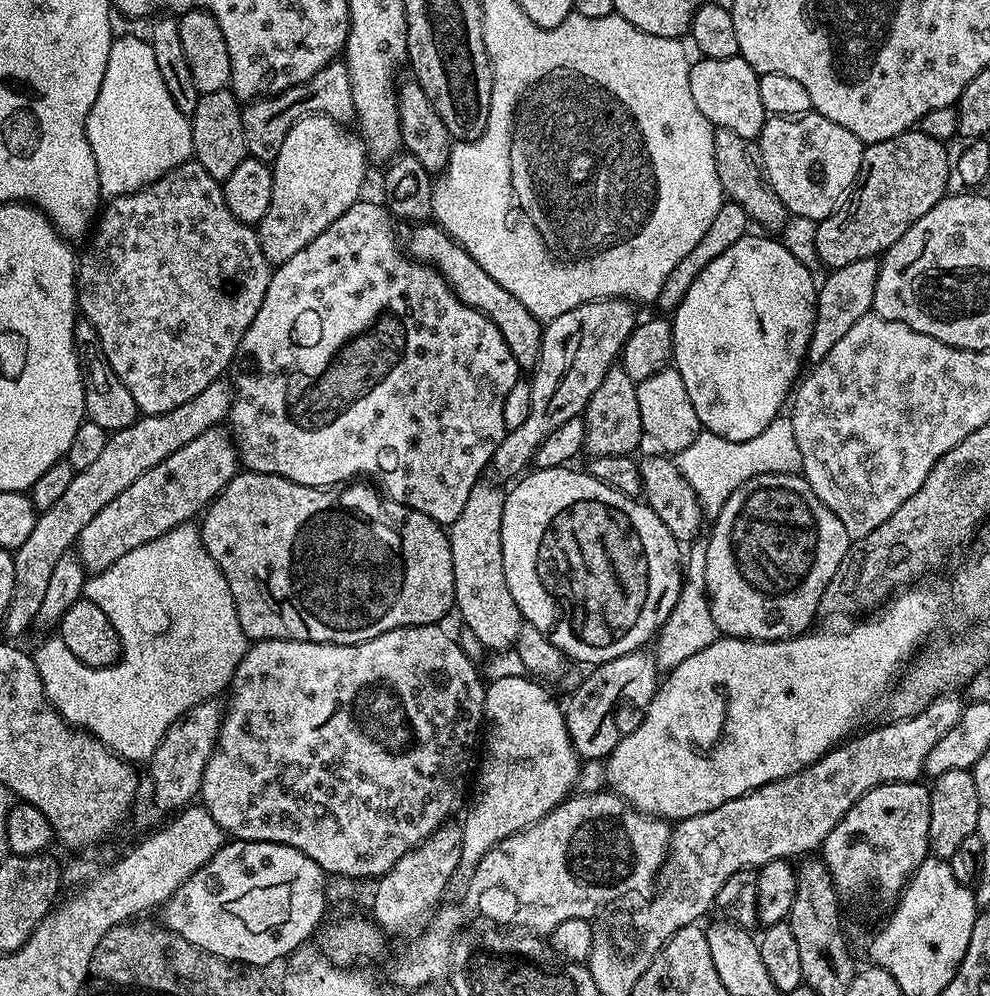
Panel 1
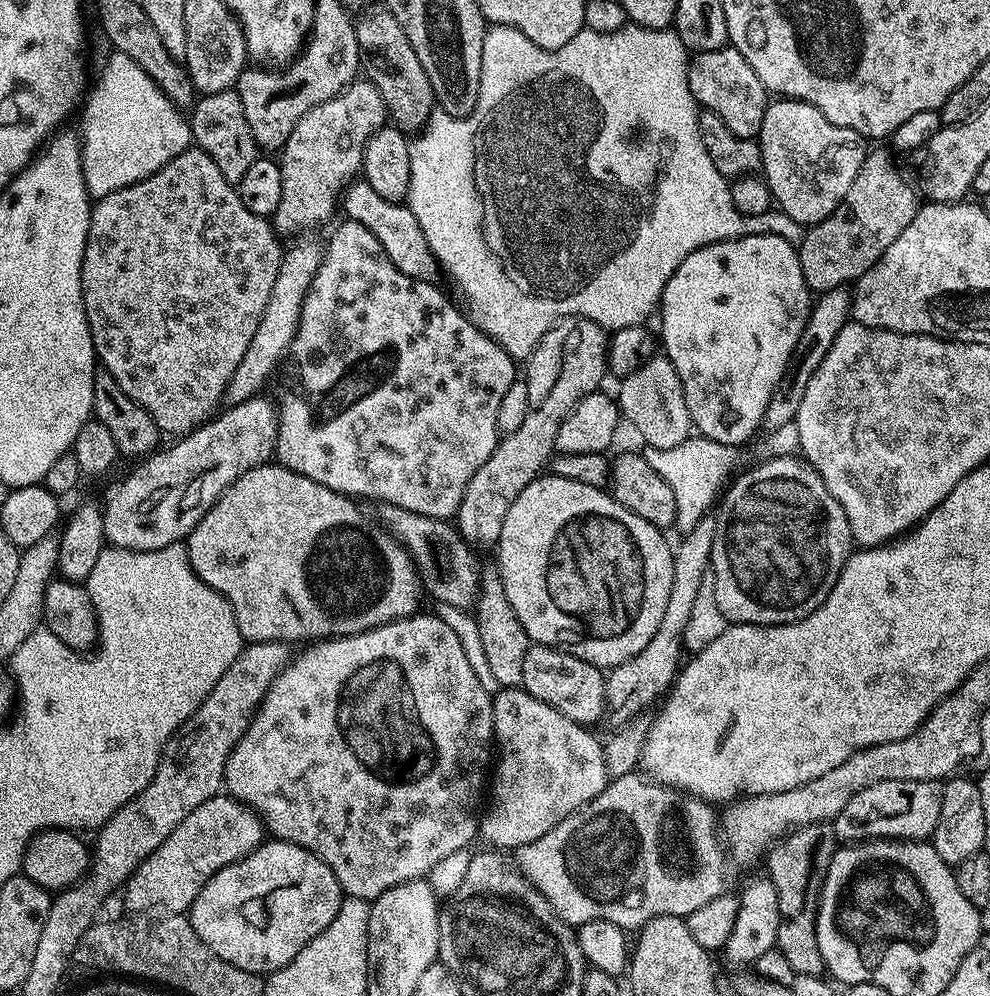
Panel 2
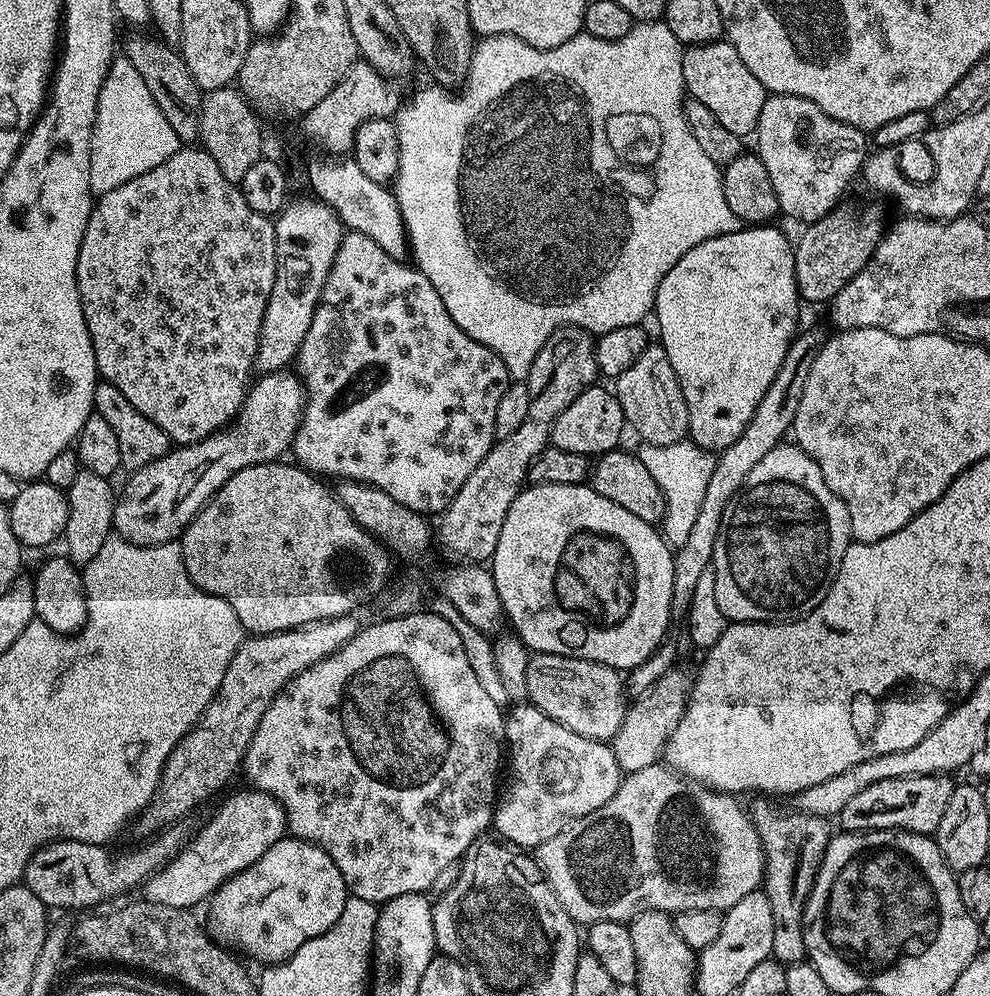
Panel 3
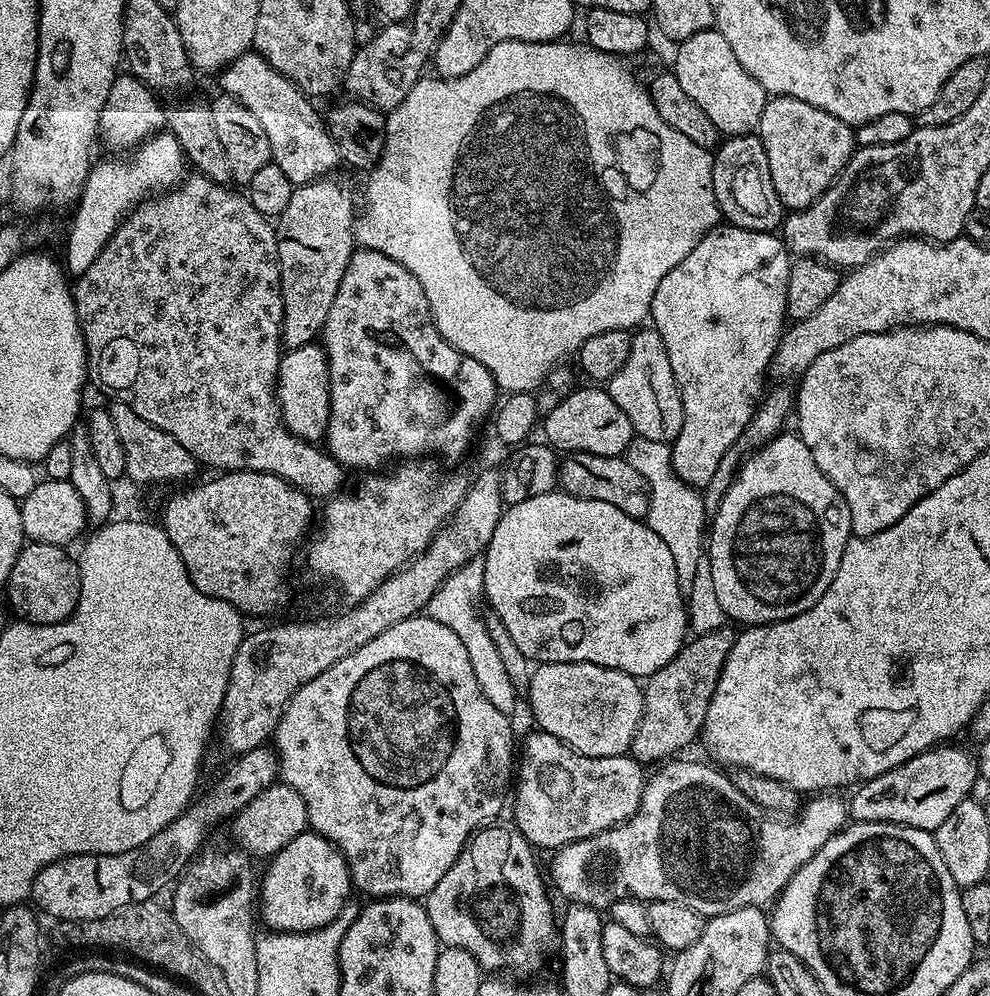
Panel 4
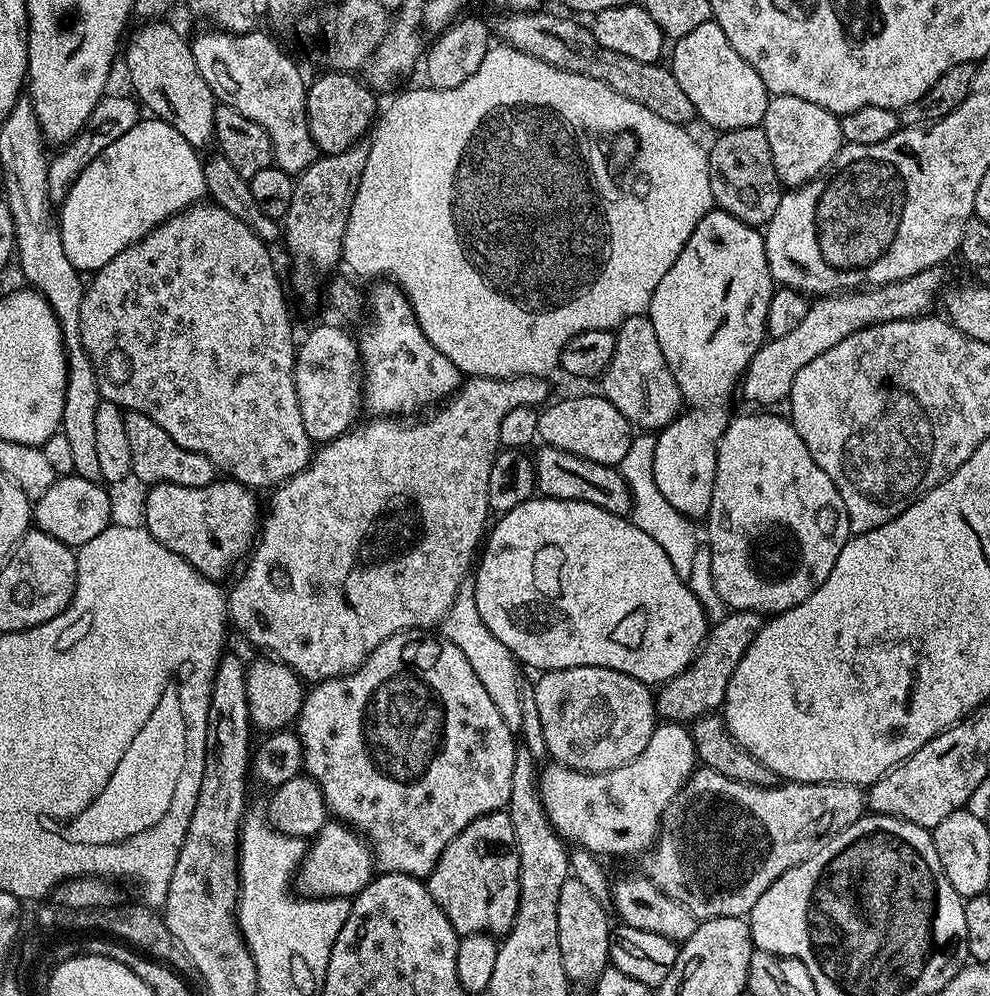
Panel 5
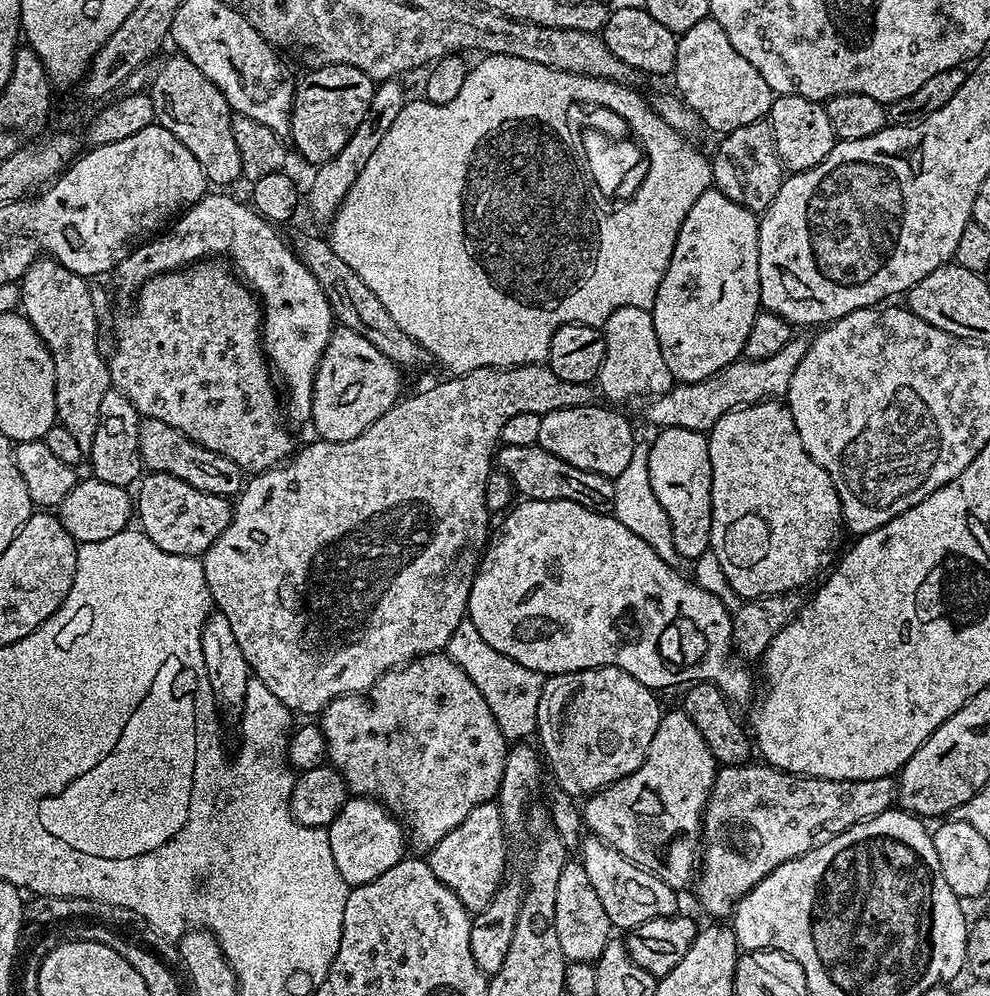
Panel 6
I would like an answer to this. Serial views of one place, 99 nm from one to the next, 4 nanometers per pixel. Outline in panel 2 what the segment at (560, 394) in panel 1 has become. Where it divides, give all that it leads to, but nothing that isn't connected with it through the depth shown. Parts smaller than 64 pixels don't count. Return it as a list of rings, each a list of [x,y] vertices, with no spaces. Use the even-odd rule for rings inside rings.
[[[566,316],[552,325],[548,333],[538,342],[526,361],[530,410],[518,430],[507,433],[497,443],[494,454],[470,478],[466,494],[462,494],[460,510],[454,520],[460,535],[469,542],[482,540],[499,541],[506,510],[514,506],[514,498],[530,486],[536,477],[549,467],[556,452],[558,426],[586,398],[586,394],[597,391],[608,368],[608,342],[610,336],[601,325],[585,316]]]

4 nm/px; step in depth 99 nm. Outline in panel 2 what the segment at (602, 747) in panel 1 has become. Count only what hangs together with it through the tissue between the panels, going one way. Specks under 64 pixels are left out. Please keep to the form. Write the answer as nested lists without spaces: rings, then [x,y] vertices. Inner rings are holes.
[[[706,518],[694,526],[694,530],[683,533],[684,541],[675,545],[672,561],[674,562],[674,582],[670,586],[670,598],[666,598],[666,614],[662,614],[662,622],[658,622],[658,630],[654,630],[654,638],[642,646],[634,658],[622,662],[607,673],[604,681],[604,708],[602,720],[620,730],[627,720],[632,720],[643,708],[655,705],[672,687],[677,672],[682,667],[682,647],[686,622],[690,620],[690,609],[694,606],[694,597],[698,594],[698,586],[706,579],[712,563],[712,547],[716,521]]]

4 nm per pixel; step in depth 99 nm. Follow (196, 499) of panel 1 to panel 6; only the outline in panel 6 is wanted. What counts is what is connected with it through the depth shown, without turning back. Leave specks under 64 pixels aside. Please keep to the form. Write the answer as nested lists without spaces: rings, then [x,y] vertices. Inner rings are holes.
[[[337,327],[318,362],[314,378],[310,424],[316,427],[315,435],[330,442],[350,442],[350,438],[358,438],[358,434],[365,432],[401,399],[400,375],[397,364],[371,342],[366,342],[362,334]]]

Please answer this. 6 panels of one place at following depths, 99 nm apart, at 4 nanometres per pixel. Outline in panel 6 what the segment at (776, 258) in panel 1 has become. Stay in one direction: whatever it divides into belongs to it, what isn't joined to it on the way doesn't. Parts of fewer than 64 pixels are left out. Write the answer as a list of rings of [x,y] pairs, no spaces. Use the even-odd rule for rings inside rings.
[[[718,190],[704,192],[702,198],[690,206],[690,214],[686,214],[686,222],[682,222],[682,230],[678,230],[670,266],[666,266],[666,274],[650,310],[654,334],[658,334],[658,346],[662,346],[662,358],[666,358],[670,374],[679,383],[702,382],[744,356],[750,326],[754,326],[754,318],[762,310],[758,282],[759,233],[757,213],[746,206],[738,206],[738,202],[726,198],[726,194]],[[662,428],[655,435],[656,441],[651,441],[648,449],[650,486],[654,486],[654,494],[658,502],[662,502],[662,510],[666,510],[666,518],[670,518],[677,557],[681,561],[695,562],[703,552],[709,551],[712,543],[712,471],[708,438],[705,433],[681,428]]]

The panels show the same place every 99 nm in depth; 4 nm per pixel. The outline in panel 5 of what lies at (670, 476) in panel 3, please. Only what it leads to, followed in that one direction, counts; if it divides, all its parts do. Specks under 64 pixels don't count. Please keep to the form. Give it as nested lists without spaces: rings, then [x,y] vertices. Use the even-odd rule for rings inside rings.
[[[633,435],[630,450],[626,450],[618,467],[622,478],[626,478],[626,484],[632,494],[630,513],[632,523],[638,526],[638,530],[642,530],[642,534],[650,534],[650,538],[654,538],[654,542],[658,542],[658,546],[662,546],[666,558],[670,558],[670,566],[674,566],[678,578],[686,582],[690,578],[690,570],[694,566],[694,554],[698,547],[697,525],[678,510],[674,510],[674,506],[670,506],[670,502],[666,502],[666,498],[662,498],[662,490],[658,490],[658,482],[654,482],[655,445],[655,435]]]

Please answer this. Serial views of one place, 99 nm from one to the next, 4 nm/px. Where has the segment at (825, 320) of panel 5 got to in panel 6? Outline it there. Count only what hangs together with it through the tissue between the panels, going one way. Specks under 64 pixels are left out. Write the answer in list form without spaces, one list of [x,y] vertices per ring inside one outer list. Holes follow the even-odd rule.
[[[796,334],[790,342],[786,342],[786,346],[782,346],[782,350],[778,350],[778,354],[770,354],[770,358],[741,358],[702,382],[677,383],[670,391],[651,397],[644,416],[656,430],[681,428],[707,434],[711,432],[714,422],[722,418],[722,414],[733,412],[735,408],[745,408],[748,404],[759,404],[761,400],[787,397],[790,378],[794,378],[794,370],[798,370],[798,362],[802,362],[809,343],[807,335]]]

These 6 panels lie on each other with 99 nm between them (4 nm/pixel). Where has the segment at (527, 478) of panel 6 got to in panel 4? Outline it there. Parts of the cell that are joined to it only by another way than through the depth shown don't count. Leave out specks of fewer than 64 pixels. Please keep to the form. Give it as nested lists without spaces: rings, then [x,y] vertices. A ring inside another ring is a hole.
[[[573,452],[559,461],[559,487],[570,492],[581,500],[597,500],[610,502],[610,506],[618,506],[622,514],[630,514],[630,518],[644,520],[650,510],[650,486],[634,466],[624,456],[603,456],[602,454],[586,454]]]

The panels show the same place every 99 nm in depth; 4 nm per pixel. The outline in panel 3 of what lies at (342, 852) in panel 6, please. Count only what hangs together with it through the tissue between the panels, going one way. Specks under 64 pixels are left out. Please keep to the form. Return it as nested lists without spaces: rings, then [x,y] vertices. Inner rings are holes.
[[[285,838],[274,842],[274,846],[270,846],[262,858],[258,858],[258,862],[231,876],[212,893],[207,905],[206,928],[209,933],[216,932],[222,939],[236,944],[237,953],[245,952],[250,959],[261,960],[261,965],[281,964],[283,960],[290,959],[303,944],[310,942],[310,938],[326,934],[330,926],[338,922],[349,895],[342,870],[334,866],[334,858],[330,858],[326,850],[305,840]]]

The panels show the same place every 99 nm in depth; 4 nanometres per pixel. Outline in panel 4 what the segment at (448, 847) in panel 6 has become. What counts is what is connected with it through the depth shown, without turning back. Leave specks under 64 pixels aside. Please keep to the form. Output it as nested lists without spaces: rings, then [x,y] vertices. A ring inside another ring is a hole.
[[[500,823],[472,833],[454,866],[450,866],[450,870],[442,874],[438,886],[428,892],[423,906],[441,945],[470,950],[485,973],[532,972],[551,952],[553,955],[557,947],[558,916],[552,913],[552,900],[544,889],[544,880],[536,866],[537,853],[516,827],[508,825],[507,828]]]

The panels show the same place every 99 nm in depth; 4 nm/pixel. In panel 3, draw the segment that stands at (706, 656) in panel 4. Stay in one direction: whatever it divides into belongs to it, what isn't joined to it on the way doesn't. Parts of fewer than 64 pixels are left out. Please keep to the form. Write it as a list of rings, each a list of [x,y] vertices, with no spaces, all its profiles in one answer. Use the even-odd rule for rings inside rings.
[[[674,666],[669,672],[662,674],[662,678],[658,678],[658,682],[650,686],[650,690],[635,697],[627,705],[622,726],[610,741],[612,753],[621,773],[646,770],[646,766],[657,763],[663,757],[670,734],[674,734],[688,705],[688,697],[692,694],[692,681],[693,677],[689,673],[687,676],[680,666]]]

